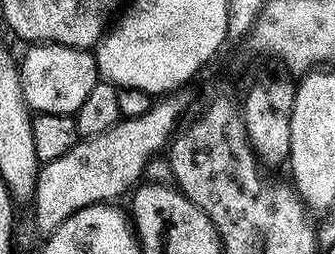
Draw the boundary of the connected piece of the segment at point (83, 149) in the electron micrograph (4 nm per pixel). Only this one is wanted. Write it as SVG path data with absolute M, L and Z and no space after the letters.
M182 93L167 94L140 117L121 118L116 125L112 125L112 129L96 137L79 138L75 147L64 153L64 157L56 157L56 161L41 164L32 204L34 219L42 233L56 230L69 215L91 207L93 203L114 201L117 195L125 196L143 178L146 166L161 152L158 150L161 147L163 150L169 144L179 126L178 118L185 111L186 99Z

